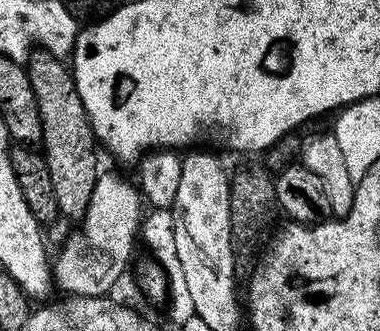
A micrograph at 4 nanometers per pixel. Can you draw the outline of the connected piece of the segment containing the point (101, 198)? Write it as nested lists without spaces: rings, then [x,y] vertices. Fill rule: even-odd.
[[[114,172],[99,173],[96,186],[93,187],[92,197],[89,198],[88,210],[85,211],[80,227],[82,234],[71,233],[64,241],[64,248],[52,262],[52,278],[55,285],[66,290],[70,296],[105,297],[123,276],[134,252],[134,244],[138,242],[138,231],[144,209],[139,189],[134,187]]]

